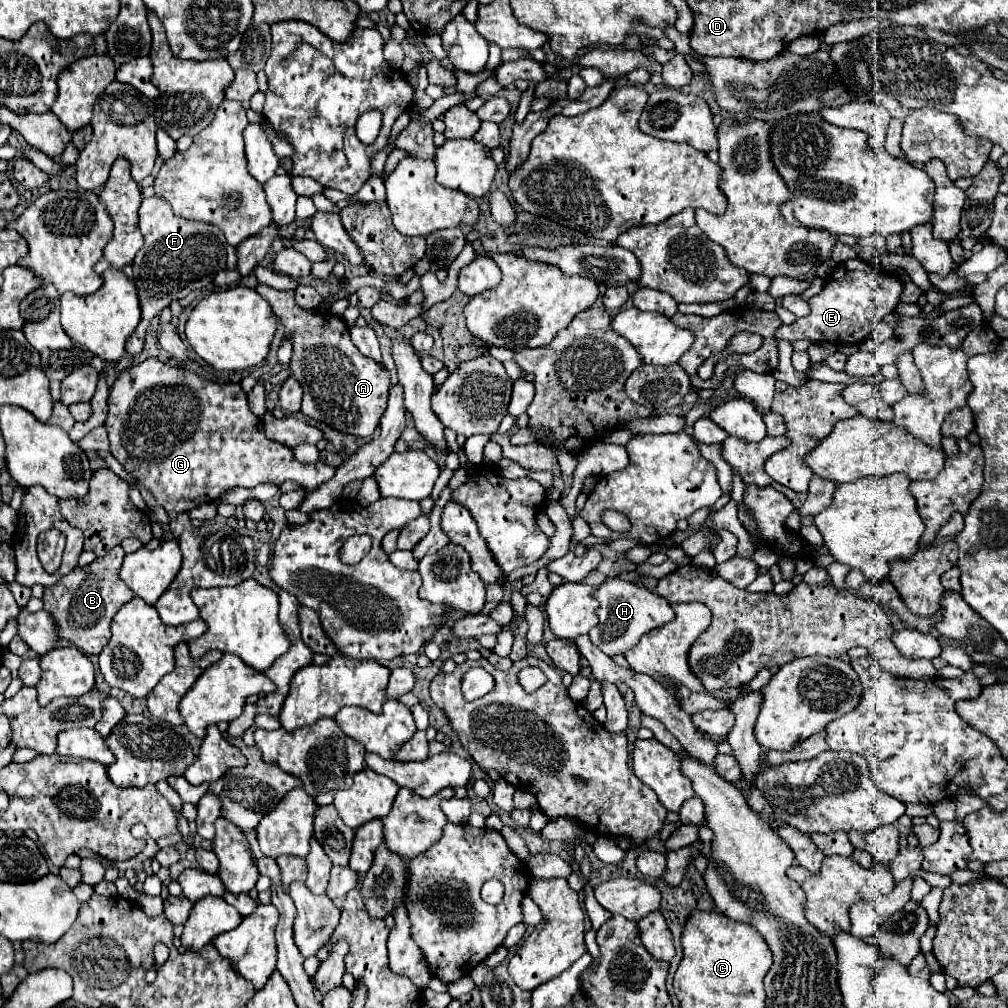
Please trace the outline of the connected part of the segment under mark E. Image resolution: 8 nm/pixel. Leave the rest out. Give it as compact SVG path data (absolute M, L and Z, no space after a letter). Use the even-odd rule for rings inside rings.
M853 258L839 264L839 272L831 276L831 280L823 286L823 290L809 298L811 312L805 318L797 318L791 326L781 326L777 330L777 340L801 340L811 338L815 342L835 342L835 344L859 344L863 342L875 328L879 320L895 310L899 304L899 294L903 290L903 282L893 274L877 270L873 264L865 260Z

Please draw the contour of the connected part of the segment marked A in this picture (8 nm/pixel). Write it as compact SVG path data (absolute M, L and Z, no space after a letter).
M257 284L255 290L271 304L275 316L281 320L281 324L285 326L285 334L283 340L291 340L293 344L293 358L289 362L289 370L291 370L291 378L299 380L301 388L303 388L303 406L301 412L309 418L327 422L329 426L333 426L339 432L347 432L347 434L355 434L361 438L369 438L373 434L373 430L379 424L379 418L383 416L385 408L387 408L387 396L389 396L389 374L385 368L381 368L375 360L363 356L355 344L349 338L349 328L345 324L345 320L341 320L339 316L331 314L329 310L307 310L301 308L295 302L295 292L293 290L285 290L279 292L271 286L265 284Z

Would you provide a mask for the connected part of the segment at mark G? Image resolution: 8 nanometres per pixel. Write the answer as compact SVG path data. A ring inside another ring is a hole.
M149 358L123 370L113 382L109 388L109 416L105 420L105 428L109 432L111 454L131 474L139 488L153 494L155 502L165 508L169 518L189 512L203 502L213 502L229 488L253 488L263 482L281 486L285 480L293 480L309 494L319 488L319 484L325 484L331 476L335 476L333 466L325 462L301 464L295 460L291 448L267 440L263 420L249 410L247 394L239 384L209 382L193 372L183 372L175 366L163 364L157 358Z

